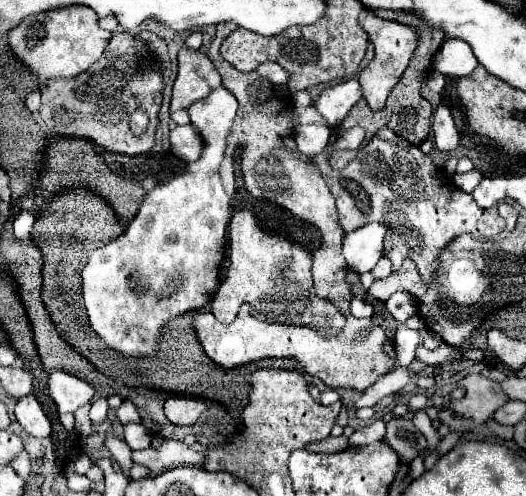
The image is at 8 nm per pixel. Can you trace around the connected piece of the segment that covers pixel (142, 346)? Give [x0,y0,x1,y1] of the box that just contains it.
[80,87,238,357]

